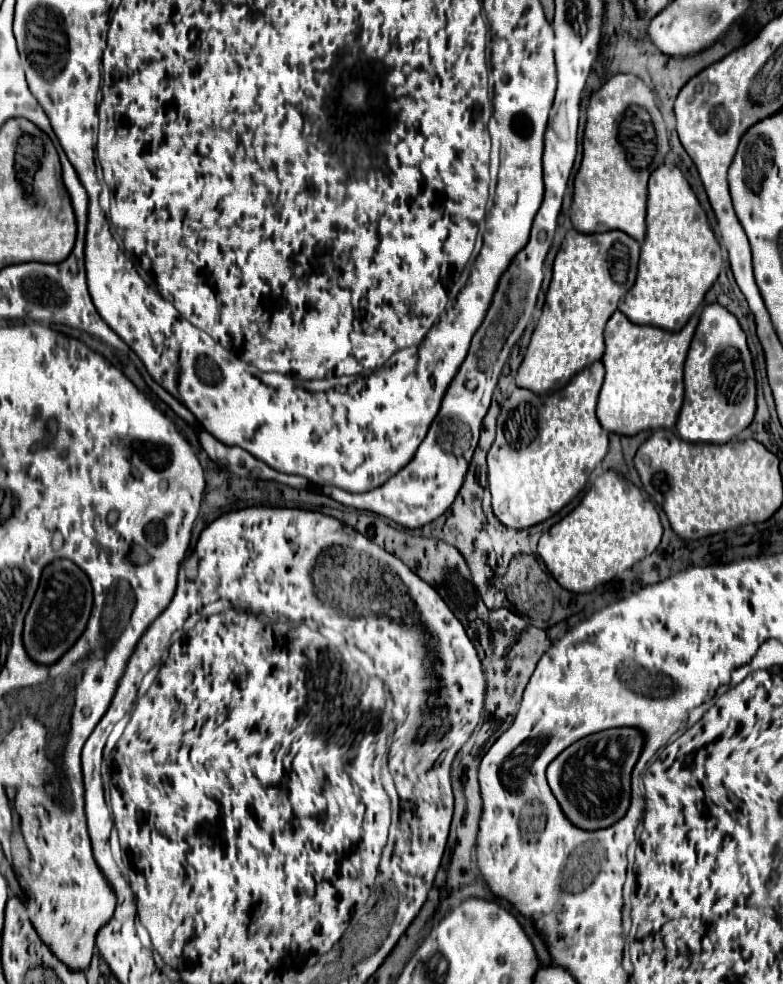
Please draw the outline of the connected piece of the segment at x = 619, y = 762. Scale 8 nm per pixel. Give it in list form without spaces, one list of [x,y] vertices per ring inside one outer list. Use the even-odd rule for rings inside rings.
[[[635,727],[599,731],[569,745],[549,767],[547,781],[567,819],[579,829],[605,829],[629,809],[631,771],[643,751],[645,737]]]

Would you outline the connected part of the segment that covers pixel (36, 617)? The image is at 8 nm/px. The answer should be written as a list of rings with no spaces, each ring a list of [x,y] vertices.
[[[55,559],[43,569],[35,599],[25,617],[23,643],[37,663],[55,663],[83,633],[93,607],[93,593],[87,575],[69,559]]]

